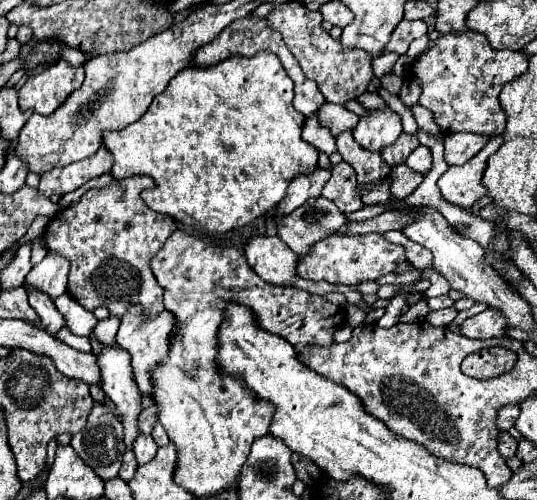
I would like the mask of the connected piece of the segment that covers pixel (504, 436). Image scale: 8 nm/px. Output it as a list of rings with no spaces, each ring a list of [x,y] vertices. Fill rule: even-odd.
[[[502,431],[498,435],[498,451],[504,459],[510,459],[516,455],[516,449],[518,449],[518,441],[514,437],[510,437],[508,431]]]

